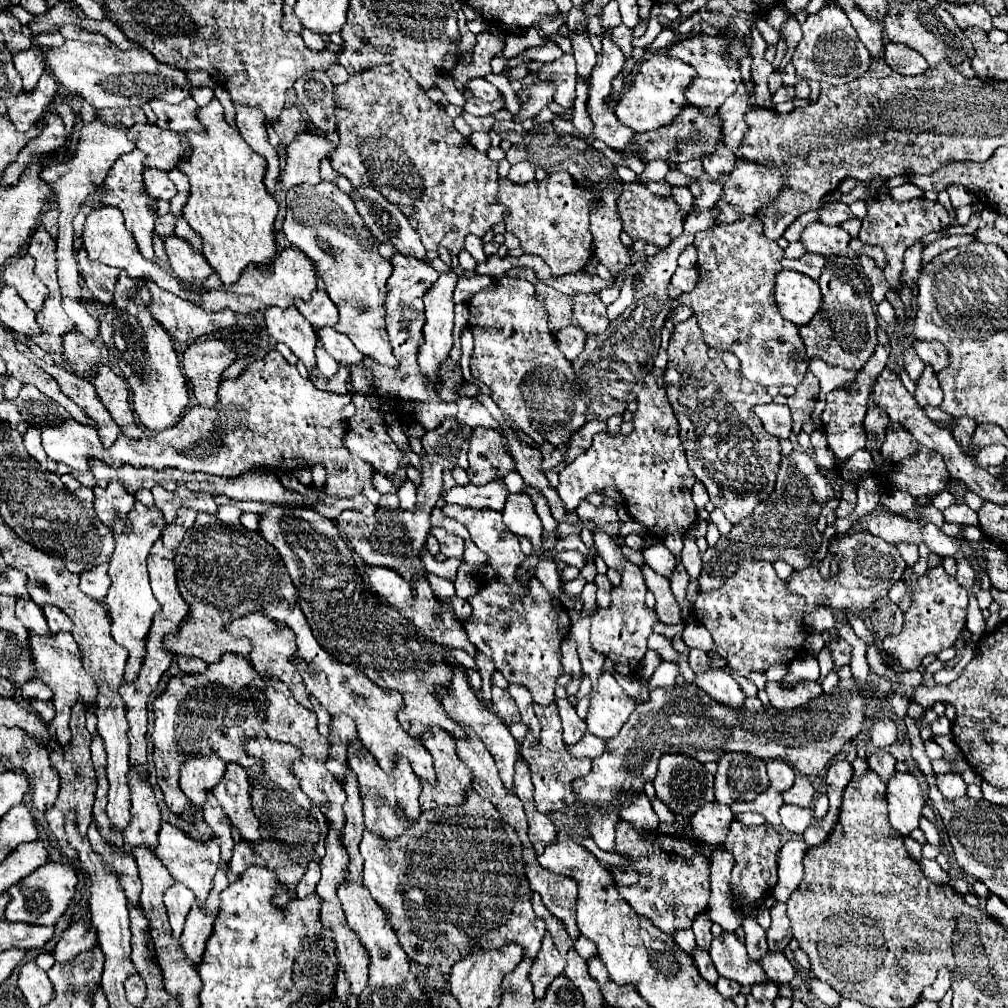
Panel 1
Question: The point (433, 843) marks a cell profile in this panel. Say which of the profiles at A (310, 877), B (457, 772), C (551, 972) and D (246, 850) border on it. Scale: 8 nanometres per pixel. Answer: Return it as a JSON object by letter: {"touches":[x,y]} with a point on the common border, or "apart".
{"A":"apart","B":{"touches":[448,807]},"C":{"touches":[539,948]},"D":"apart"}

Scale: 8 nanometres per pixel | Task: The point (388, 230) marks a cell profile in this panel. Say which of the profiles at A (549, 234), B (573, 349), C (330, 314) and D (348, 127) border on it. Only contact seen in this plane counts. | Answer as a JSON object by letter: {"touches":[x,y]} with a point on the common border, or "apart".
{"A":"apart","B":"apart","C":"apart","D":{"touches":[399,209]}}

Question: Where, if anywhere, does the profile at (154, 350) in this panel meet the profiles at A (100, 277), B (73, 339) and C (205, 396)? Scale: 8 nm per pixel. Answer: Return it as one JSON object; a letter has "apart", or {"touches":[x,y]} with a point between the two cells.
{"A":{"touches":[114,289]},"B":{"touches":[103,342]},"C":{"touches":[185,377]}}

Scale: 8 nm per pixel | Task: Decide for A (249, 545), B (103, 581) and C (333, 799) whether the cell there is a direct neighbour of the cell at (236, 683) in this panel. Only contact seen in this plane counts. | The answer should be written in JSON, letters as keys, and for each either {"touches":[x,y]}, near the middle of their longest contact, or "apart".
{"A":{"touches":[228,651]},"B":"apart","C":{"touches":[263,708]}}

